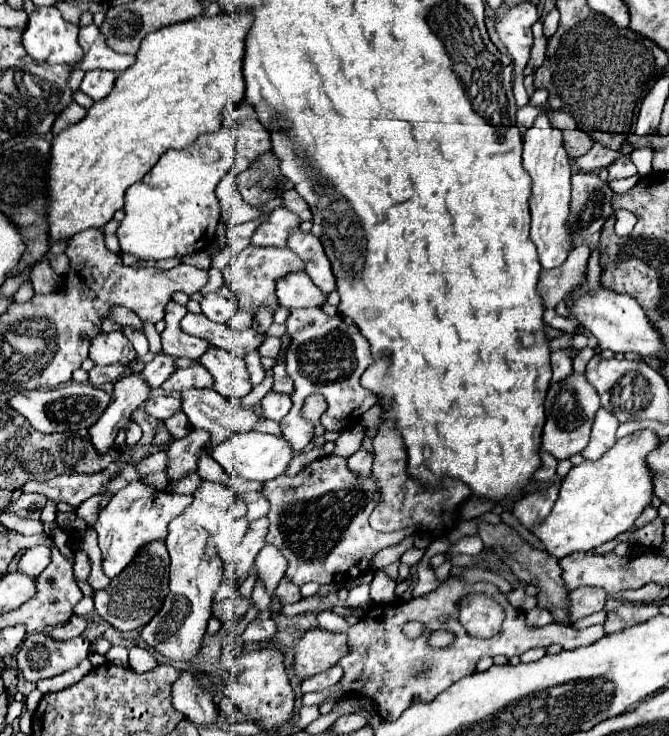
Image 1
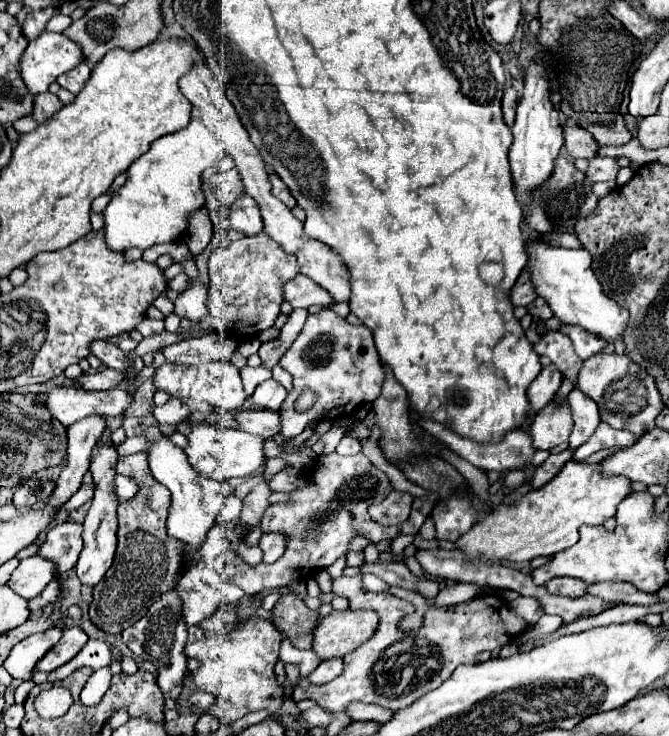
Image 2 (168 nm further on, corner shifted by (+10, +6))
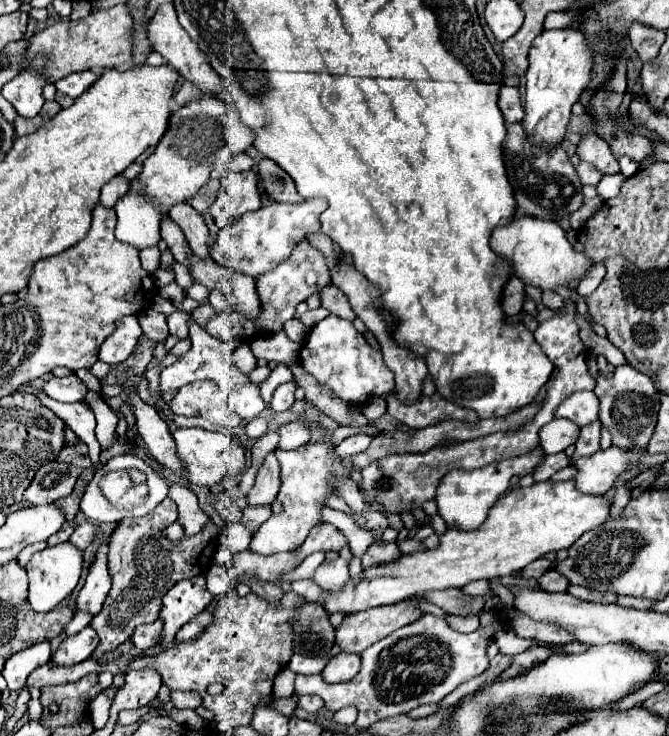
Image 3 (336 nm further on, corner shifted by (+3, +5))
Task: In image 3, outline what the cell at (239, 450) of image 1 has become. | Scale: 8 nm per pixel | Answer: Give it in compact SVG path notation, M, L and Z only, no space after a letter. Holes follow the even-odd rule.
M175 428L171 430L171 436L175 440L175 450L185 470L183 478L191 484L215 486L223 480L225 474L241 470L245 466L245 448L237 440L221 432L209 432L203 428Z

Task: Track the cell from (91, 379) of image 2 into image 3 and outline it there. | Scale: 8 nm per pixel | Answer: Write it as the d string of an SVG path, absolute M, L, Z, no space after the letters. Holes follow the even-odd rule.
M71 374L63 378L51 378L49 382L45 382L43 392L57 402L83 402L87 386L75 374Z

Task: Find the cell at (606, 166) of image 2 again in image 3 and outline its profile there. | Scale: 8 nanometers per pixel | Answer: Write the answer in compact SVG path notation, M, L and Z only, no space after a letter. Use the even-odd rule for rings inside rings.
M579 162L577 166L575 166L575 170L577 170L577 174L579 174L579 180L581 180L581 184L597 184L601 178L603 178L603 174L599 174L597 170L595 170L595 166L591 166L589 162Z

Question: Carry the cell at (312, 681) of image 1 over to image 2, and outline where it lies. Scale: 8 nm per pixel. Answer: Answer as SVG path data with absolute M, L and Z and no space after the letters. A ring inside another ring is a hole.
M330 659L330 661L322 661L310 675L308 681L312 685L322 685L332 681L334 677L338 677L342 673L342 659Z

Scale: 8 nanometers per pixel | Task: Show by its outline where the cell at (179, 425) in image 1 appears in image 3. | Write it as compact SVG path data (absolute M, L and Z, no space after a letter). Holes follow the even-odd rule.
M189 322L189 340L191 340L191 350L187 354L183 354L173 366L165 368L161 374L161 392L171 390L171 388L181 388L189 382L195 380L215 380L215 382L225 382L227 386L237 386L237 384L249 384L249 376L241 374L233 364L231 364L231 354L235 348L239 348L243 342L239 340L231 340L231 342L223 342L217 338L211 338L211 334L207 334L197 322Z

